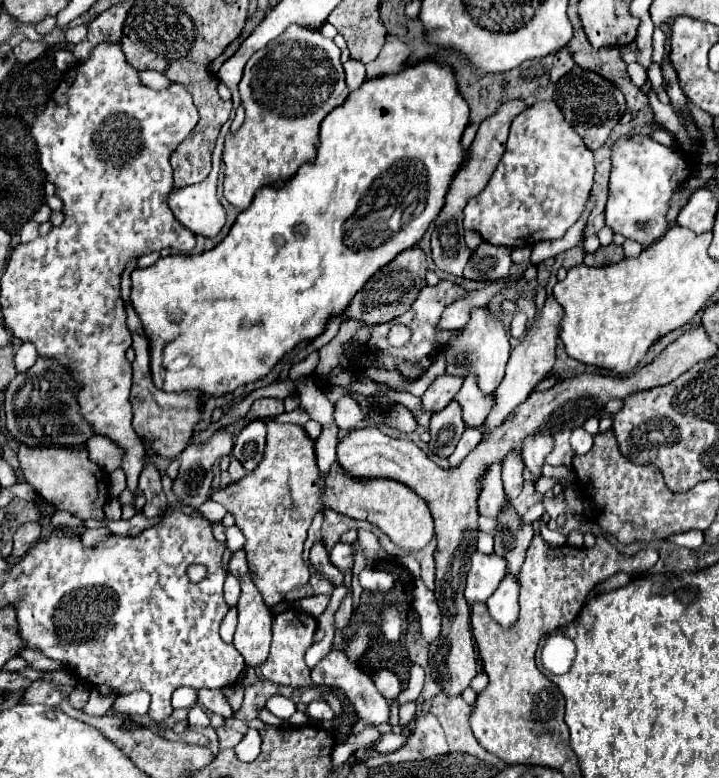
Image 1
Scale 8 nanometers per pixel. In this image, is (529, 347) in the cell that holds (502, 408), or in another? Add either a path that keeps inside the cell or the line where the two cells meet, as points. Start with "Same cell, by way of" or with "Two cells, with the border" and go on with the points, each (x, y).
Same cell, by way of (525, 378)

